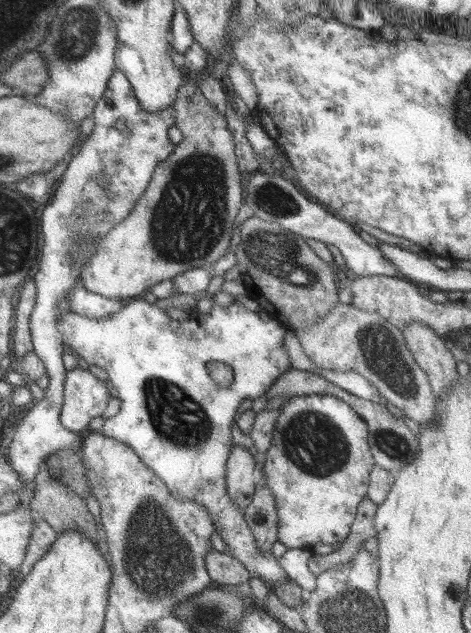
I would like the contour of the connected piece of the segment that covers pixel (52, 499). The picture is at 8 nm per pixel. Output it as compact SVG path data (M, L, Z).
M40 476L32 482L30 486L32 498L28 502L30 512L36 512L36 516L40 516L40 520L44 520L54 532L58 532L58 536L66 530L78 530L92 546L96 546L98 542L98 534L96 534L96 522L92 518L92 514L86 508L86 502L80 500L78 496L74 496L66 486L58 484L56 478L48 478L48 476Z

